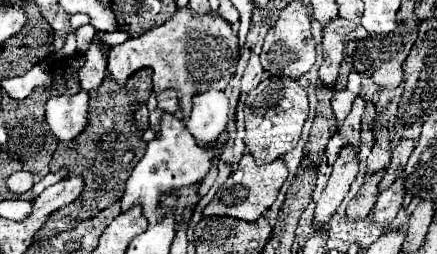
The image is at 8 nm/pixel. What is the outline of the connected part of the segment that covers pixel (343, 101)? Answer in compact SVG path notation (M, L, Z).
M342 90L342 92L334 94L334 98L332 98L332 110L334 110L338 122L342 122L350 114L354 98L356 98L356 94L352 94L350 90Z

